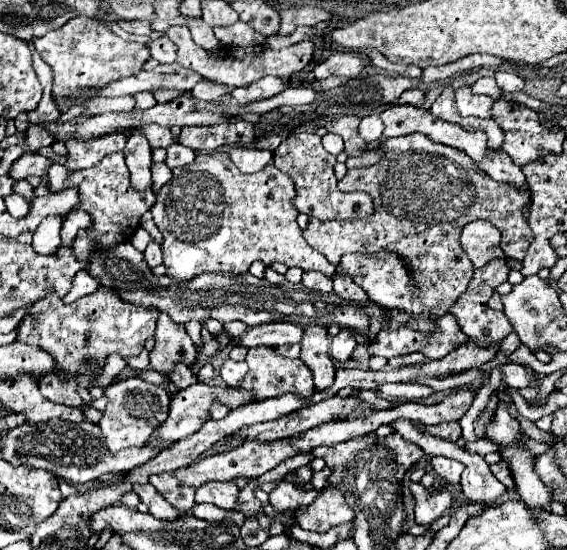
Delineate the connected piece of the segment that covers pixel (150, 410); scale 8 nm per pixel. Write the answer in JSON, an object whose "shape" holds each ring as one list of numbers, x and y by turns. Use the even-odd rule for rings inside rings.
{"shape":[[137,377,119,381,119,383,111,383,105,389,105,395,109,397,109,403,103,413,103,419,99,421,99,427,103,431,103,437,105,437,111,453,117,453,127,447,147,445,149,437,157,431,157,427,169,415,169,403,171,403,169,393,165,393,165,389,161,385,151,385]]}

